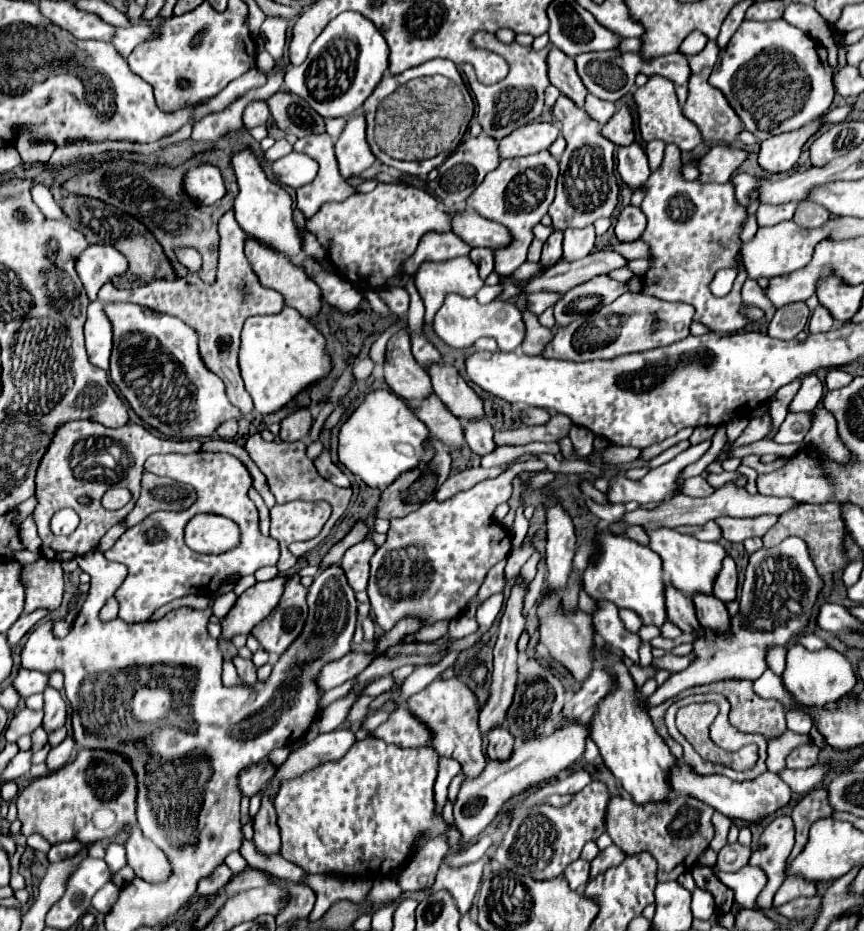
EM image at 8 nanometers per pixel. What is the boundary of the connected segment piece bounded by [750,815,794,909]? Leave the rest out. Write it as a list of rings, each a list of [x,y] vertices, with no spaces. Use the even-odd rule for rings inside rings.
[[[790,815],[776,817],[760,835],[760,847],[752,853],[750,865],[758,865],[768,875],[768,885],[756,897],[758,909],[770,909],[776,889],[784,881],[786,859],[794,847],[794,823]]]

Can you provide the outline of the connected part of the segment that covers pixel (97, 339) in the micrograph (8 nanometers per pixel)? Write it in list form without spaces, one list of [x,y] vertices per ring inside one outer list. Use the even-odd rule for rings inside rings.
[[[92,301],[88,305],[88,321],[84,325],[86,335],[86,351],[90,361],[108,371],[108,359],[112,351],[112,323],[104,313],[104,305],[100,301]]]

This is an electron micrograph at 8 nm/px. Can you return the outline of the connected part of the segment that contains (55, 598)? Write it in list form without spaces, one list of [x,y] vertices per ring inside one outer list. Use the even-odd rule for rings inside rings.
[[[44,557],[38,563],[24,565],[24,587],[28,589],[24,613],[40,607],[58,609],[64,595],[64,571],[60,563]]]

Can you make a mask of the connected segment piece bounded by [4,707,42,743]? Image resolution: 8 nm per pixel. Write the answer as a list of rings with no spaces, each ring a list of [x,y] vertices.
[[[24,707],[8,723],[4,737],[8,743],[15,743],[22,735],[30,735],[36,727],[40,727],[40,723],[42,723],[42,711],[30,711]]]

